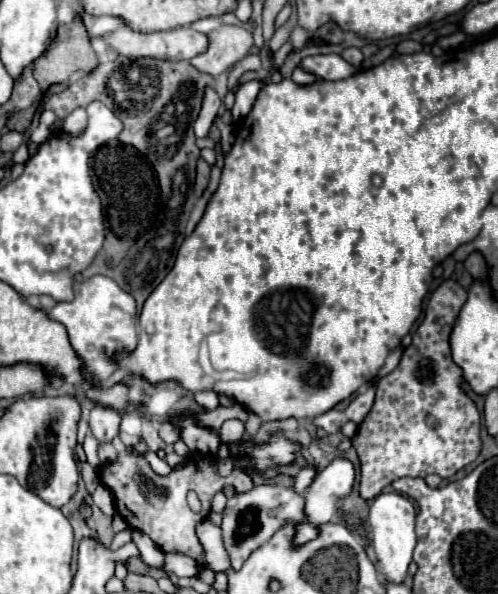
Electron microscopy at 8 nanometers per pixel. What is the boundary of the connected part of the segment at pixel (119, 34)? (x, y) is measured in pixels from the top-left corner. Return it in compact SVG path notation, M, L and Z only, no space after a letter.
M178 27L172 31L158 31L158 33L136 33L132 29L120 29L112 33L104 33L102 41L112 47L120 57L128 59L142 59L142 57L152 57L152 59L162 59L162 61L182 61L182 59L192 59L194 55L200 55L208 47L208 37L200 31L194 31L192 27Z

